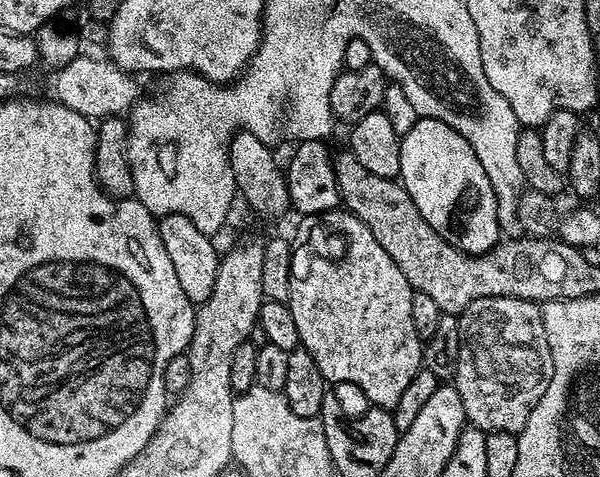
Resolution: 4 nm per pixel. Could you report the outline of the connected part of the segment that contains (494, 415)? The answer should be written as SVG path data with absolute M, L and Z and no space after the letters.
M483 297L466 306L458 320L460 346L454 384L458 395L462 395L467 424L477 425L485 433L506 431L520 434L526 427L526 419L530 419L530 411L534 411L538 399L546 395L546 387L550 387L550 379L554 375L554 359L541 306L535 301L517 297Z

